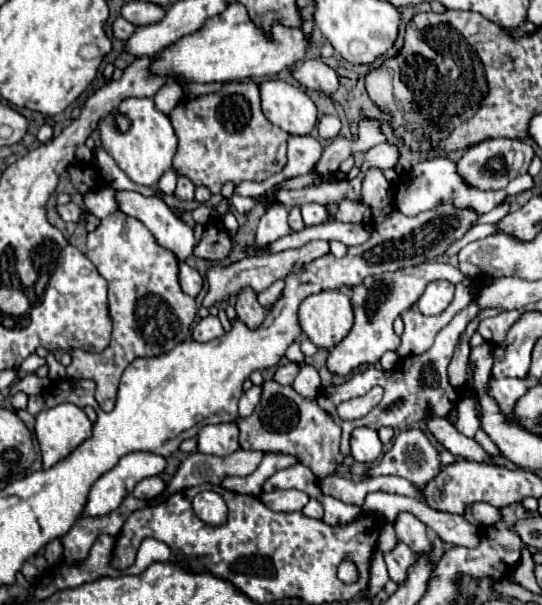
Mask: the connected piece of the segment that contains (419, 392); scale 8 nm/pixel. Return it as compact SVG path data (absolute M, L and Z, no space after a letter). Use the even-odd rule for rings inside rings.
M471 301L465 309L461 309L449 325L445 325L437 337L435 337L435 343L433 347L427 351L427 353L421 353L421 355L415 355L415 357L403 357L395 369L391 371L383 371L383 369L375 369L375 367L369 367L365 371L357 371L351 379L347 379L343 385L331 385L327 389L323 389L317 397L317 403L333 417L333 421L343 429L343 437L341 437L341 453L343 455L349 455L349 437L351 437L351 431L359 425L365 425L365 427L371 427L371 429L381 429L385 425L393 427L393 429L409 429L417 423L421 423L425 419L425 409L431 407L435 415L441 415L445 417L455 405L457 401L461 399L463 395L463 389L461 387L453 387L449 383L449 377L447 377L447 369L449 369L449 361L451 357L455 355L455 349L459 347L459 341L463 337L463 329L467 329L469 321L473 321L483 309ZM375 385L381 385L385 389L383 393L383 401L365 417L361 419L355 419L355 421L343 421L339 415L337 415L337 407L339 403L351 399L351 397L359 397L363 393L367 393L371 387Z

